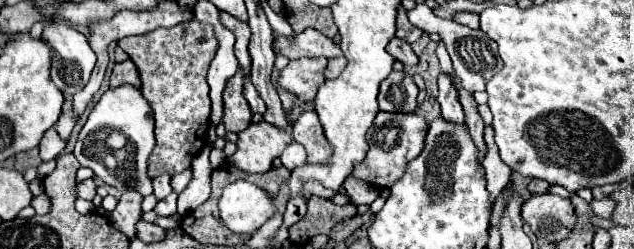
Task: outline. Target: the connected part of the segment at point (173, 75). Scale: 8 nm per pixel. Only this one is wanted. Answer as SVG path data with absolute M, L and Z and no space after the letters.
M189 21L171 29L155 29L143 35L125 37L117 41L117 45L137 65L143 83L141 91L155 113L155 121L159 121L159 127L155 129L157 145L151 153L147 173L155 179L163 173L175 175L189 169L193 157L207 143L211 115L207 69L219 47L213 27L209 23Z

